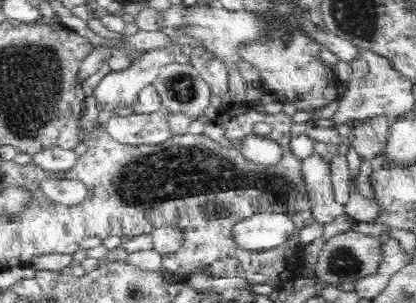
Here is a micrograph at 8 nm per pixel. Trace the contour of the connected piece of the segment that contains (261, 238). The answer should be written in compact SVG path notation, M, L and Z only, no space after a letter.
M259 213L239 220L230 229L235 247L249 253L270 251L293 236L293 221L283 213Z

